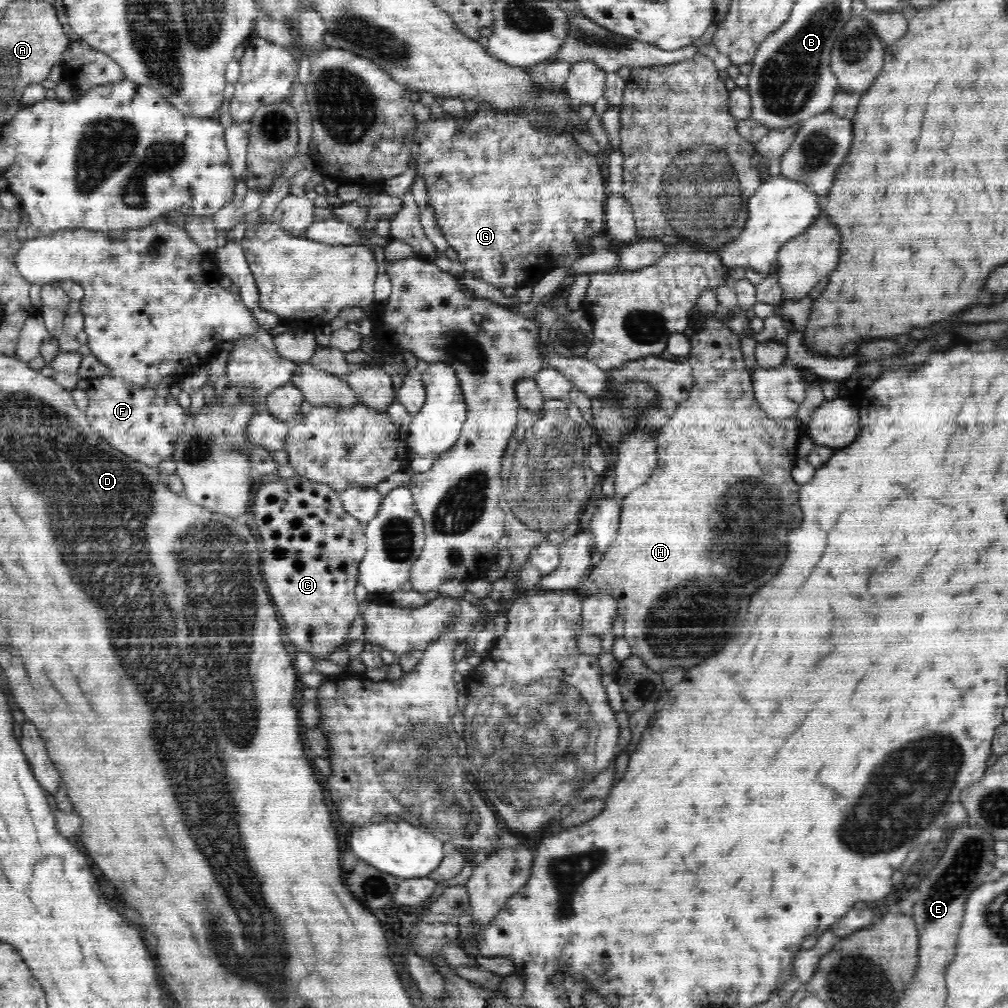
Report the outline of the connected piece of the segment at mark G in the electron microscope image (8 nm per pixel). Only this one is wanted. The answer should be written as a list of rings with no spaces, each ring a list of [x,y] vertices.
[[[478,103],[475,112],[467,113],[464,118],[452,117],[448,114],[445,118],[436,118],[427,123],[418,123],[416,130],[409,137],[412,155],[410,165],[416,165],[416,177],[423,178],[426,183],[428,201],[427,204],[434,209],[436,220],[441,226],[449,248],[457,252],[458,260],[466,268],[465,274],[476,279],[482,279],[494,288],[522,288],[522,286],[534,287],[534,283],[546,276],[548,272],[558,268],[560,256],[574,256],[581,248],[582,240],[590,240],[592,236],[604,235],[605,228],[605,201],[608,198],[606,190],[606,175],[602,167],[599,167],[594,156],[586,152],[578,152],[570,140],[554,140],[554,136],[546,136],[546,132],[538,132],[538,128],[530,128],[526,120],[518,120],[518,116],[502,116],[502,111],[495,108],[482,108]]]

